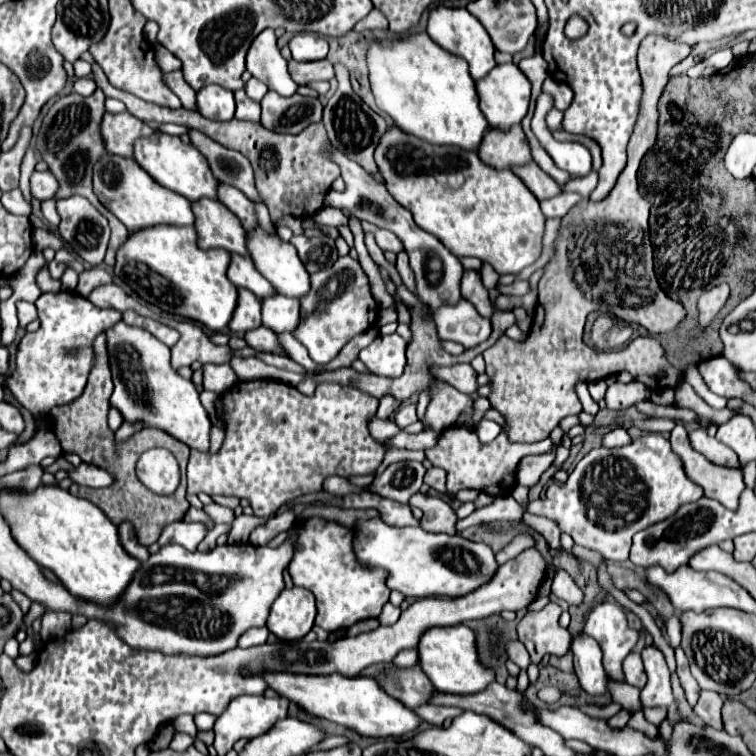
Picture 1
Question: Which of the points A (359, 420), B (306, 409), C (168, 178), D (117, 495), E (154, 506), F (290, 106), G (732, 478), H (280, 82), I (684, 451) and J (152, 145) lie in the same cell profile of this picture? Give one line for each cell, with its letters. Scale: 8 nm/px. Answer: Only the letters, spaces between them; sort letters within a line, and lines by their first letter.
A B
C J
D E
F
G I
H

